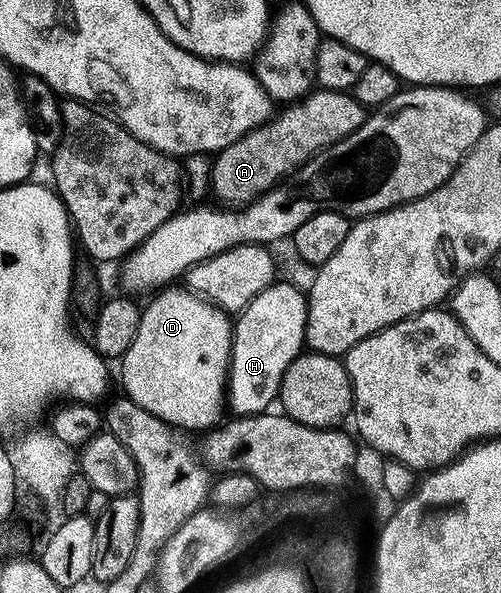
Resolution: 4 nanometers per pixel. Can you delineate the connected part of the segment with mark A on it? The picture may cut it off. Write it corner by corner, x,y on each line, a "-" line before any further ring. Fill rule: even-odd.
321,87
307,93
302,100
287,104
283,109
286,109
283,113
281,111
275,112
266,124
261,125
259,129
253,129
248,135
236,139
236,143
222,149
213,158
210,189
222,200
219,202
223,206
241,207
252,201
257,201
259,195
266,193
273,185
279,184
283,179
289,178
290,174
299,169
304,162
356,132
368,116
366,106
354,98
353,92
341,93

